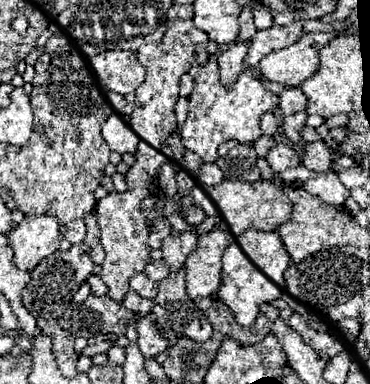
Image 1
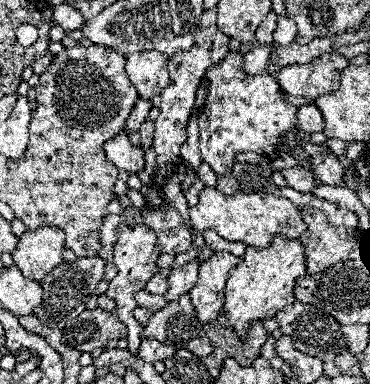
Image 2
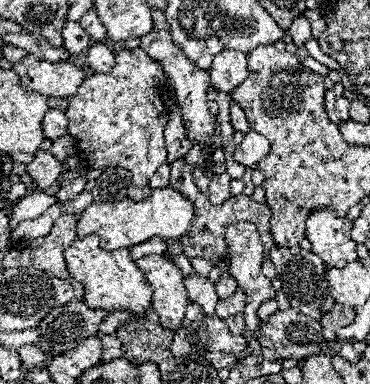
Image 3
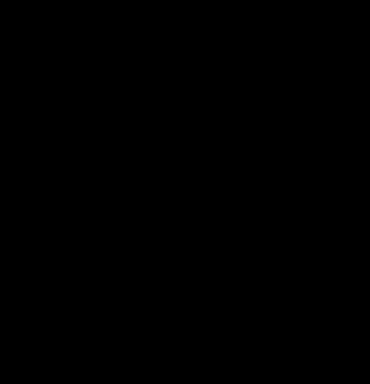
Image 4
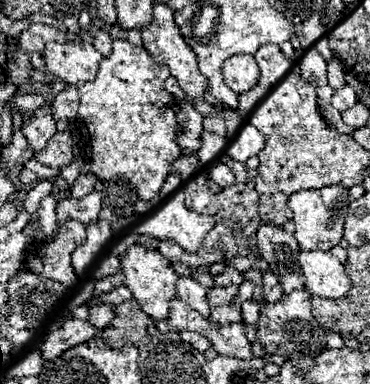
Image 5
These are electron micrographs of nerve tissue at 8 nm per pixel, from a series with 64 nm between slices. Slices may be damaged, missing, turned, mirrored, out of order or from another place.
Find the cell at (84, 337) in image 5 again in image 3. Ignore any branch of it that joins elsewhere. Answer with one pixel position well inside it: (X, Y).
(63, 368)

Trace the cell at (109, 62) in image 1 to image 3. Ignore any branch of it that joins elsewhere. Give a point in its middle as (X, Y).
(228, 68)

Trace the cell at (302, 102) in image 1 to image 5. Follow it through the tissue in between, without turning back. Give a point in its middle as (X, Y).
(64, 106)

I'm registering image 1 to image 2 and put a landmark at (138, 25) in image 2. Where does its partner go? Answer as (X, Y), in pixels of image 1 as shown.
(103, 25)

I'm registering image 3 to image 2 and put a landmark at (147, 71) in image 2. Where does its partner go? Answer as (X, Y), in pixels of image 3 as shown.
(227, 69)

